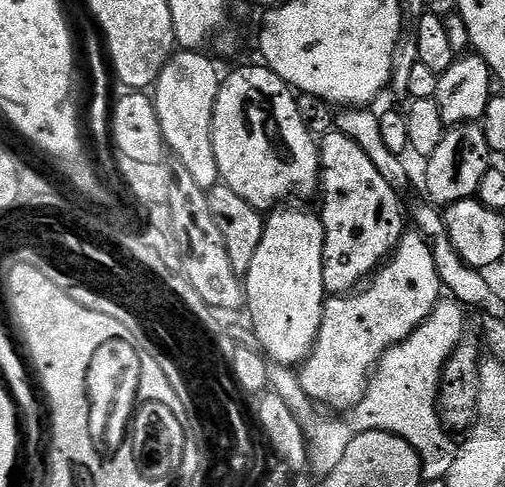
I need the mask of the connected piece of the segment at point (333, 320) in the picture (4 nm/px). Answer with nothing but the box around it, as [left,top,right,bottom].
[299,230,442,413]

